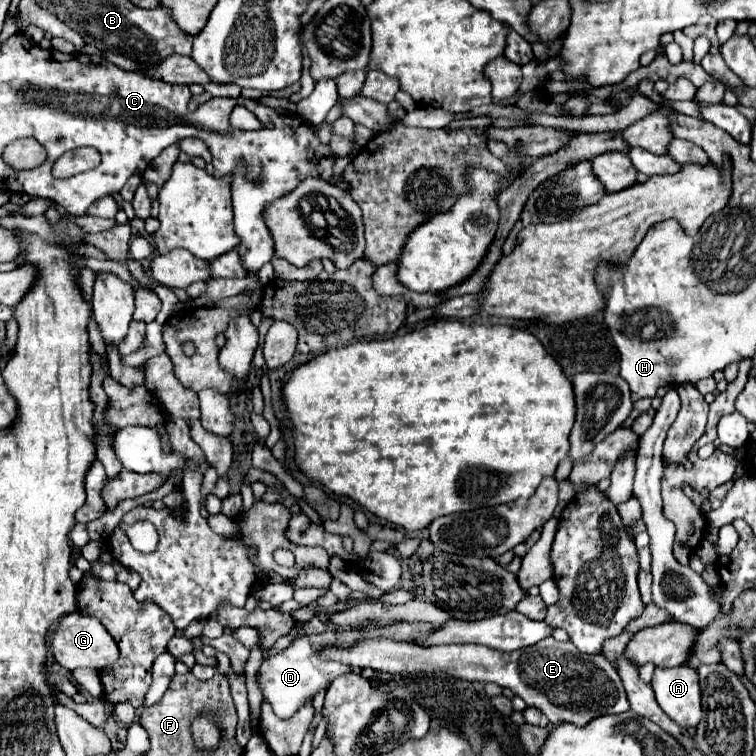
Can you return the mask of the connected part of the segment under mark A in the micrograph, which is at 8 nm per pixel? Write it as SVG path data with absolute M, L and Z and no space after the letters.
M655 668L651 686L663 712L679 726L697 726L701 720L701 690L695 668Z

